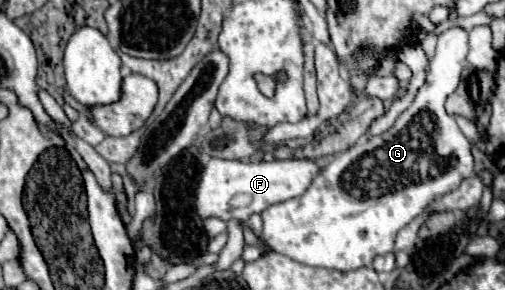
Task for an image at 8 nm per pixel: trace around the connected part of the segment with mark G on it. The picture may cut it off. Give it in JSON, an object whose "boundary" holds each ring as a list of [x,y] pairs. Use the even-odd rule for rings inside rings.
{"boundary":[[[454,27],[442,33],[438,37],[436,53],[430,61],[426,83],[420,87],[414,103],[398,117],[390,131],[376,137],[364,135],[354,147],[332,155],[300,197],[262,211],[262,239],[268,243],[268,247],[310,267],[338,271],[370,267],[376,255],[390,253],[394,249],[396,233],[402,227],[418,217],[436,197],[458,189],[462,179],[474,175],[472,145],[458,129],[454,117],[450,117],[444,109],[446,97],[454,93],[460,83],[460,73],[466,65],[466,53],[468,33],[464,29]]]}

